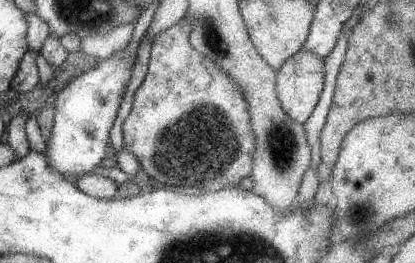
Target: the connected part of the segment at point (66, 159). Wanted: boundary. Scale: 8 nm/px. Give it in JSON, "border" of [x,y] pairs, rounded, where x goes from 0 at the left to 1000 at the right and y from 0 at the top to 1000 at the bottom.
{"border":[[[294,186],[239,228],[234,251],[178,293],[137,350],[128,384],[128,479],[106,578],[130,654],[178,688],[251,597],[251,570],[263,551],[260,498],[313,297],[320,228]]]}

